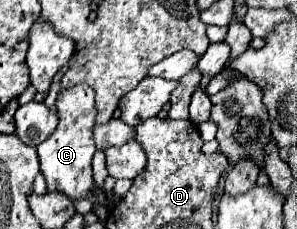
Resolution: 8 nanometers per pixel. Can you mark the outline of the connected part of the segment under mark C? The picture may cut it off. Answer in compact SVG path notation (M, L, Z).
M86 84L72 86L60 94L58 102L58 128L50 138L46 138L36 150L40 158L40 168L48 184L48 192L62 192L72 200L88 198L94 194L94 178L92 178L92 156L96 152L94 146L94 90Z

